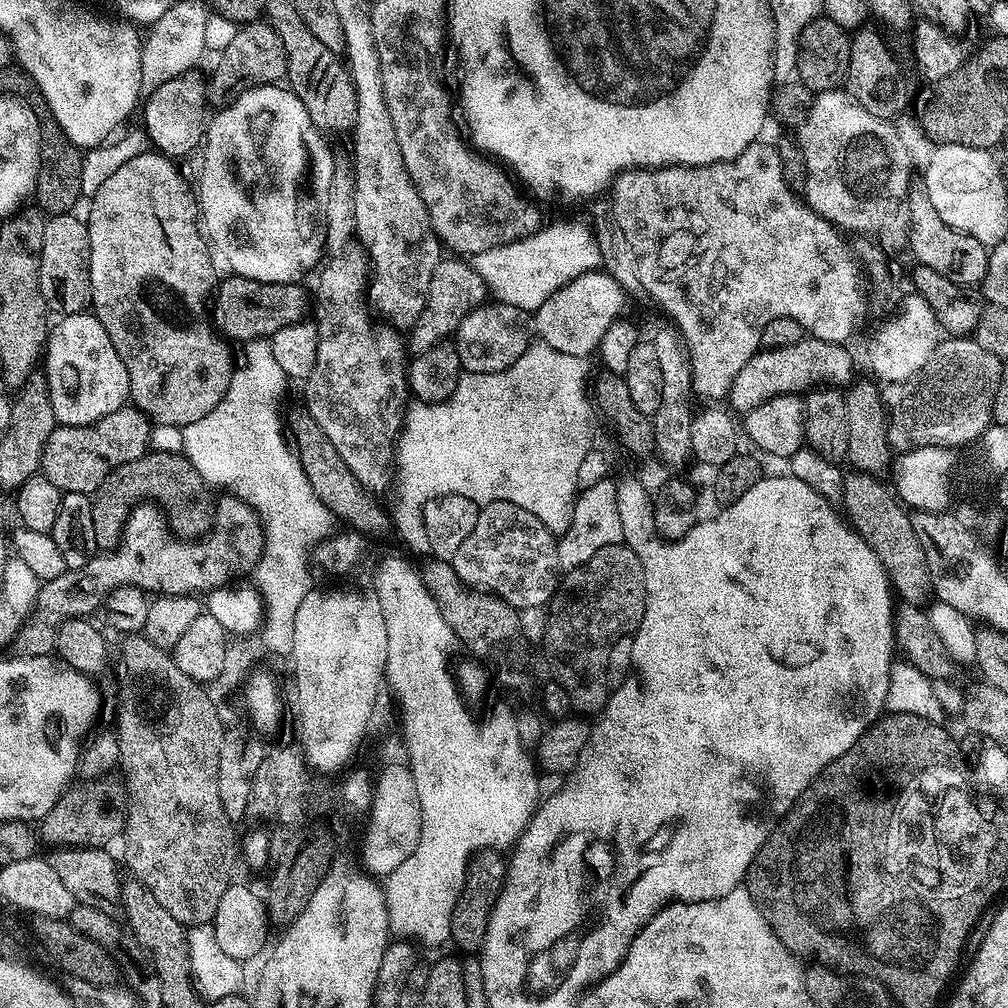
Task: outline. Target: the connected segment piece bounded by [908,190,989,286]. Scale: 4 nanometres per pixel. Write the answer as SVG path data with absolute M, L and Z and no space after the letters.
M923 190L911 193L910 210L912 211L912 225L908 235L908 248L916 255L915 263L930 266L930 270L938 270L938 274L950 278L950 282L955 284L979 285L984 279L988 265L989 249L986 245L978 242L978 238L974 238L970 234L946 226L946 222L942 222L942 218L938 218L938 210L934 210L934 206L930 206L930 198Z

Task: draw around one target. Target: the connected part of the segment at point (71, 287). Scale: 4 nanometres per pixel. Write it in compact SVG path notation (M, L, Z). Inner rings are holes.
M52 214L44 221L42 234L42 254L40 255L40 293L48 304L48 311L61 317L72 316L75 312L85 311L92 299L90 286L90 234L88 225L76 214Z

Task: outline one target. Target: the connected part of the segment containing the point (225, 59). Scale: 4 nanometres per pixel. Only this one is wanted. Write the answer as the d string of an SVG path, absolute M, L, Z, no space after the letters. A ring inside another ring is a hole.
M248 22L239 27L230 44L219 53L218 58L220 61L217 62L212 77L206 80L207 103L212 106L214 104L216 104L215 106L227 106L236 101L243 92L248 92L262 84L279 85L288 74L286 50L282 46L282 38L278 38L272 25L267 22Z

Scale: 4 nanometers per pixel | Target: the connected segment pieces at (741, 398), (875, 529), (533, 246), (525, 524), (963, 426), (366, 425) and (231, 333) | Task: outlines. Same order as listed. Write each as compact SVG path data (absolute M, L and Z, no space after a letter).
M805 338L790 346L756 352L750 358L750 362L746 362L742 370L738 370L738 376L734 378L728 391L727 403L732 403L730 408L733 413L743 414L754 410L754 406L774 396L803 393L813 382L851 381L854 373L852 373L852 360L848 357L848 350L843 344Z
M859 470L851 471L843 473L839 498L839 503L844 504L843 511L848 523L878 554L895 595L903 603L923 605L929 599L927 596L930 596L928 567L926 556L922 554L922 546L918 542L918 534L914 534L909 509L900 503L885 481L885 485L880 481L879 475Z
M584 224L547 225L532 236L474 256L475 268L499 303L519 308L524 314L532 314L535 308L551 301L558 289L582 274L597 271L601 264L601 241L596 241L595 234Z
M495 500L481 507L478 522L475 523L470 538L462 542L458 553L450 563L465 585L498 596L512 608L522 612L538 607L541 609L547 605L556 592L560 581L558 569L562 566L559 560L558 540L553 529L535 518L531 512L514 503L501 500Z
M944 338L936 345L934 354L918 374L902 382L884 384L884 411L888 413L888 442L893 449L907 450L922 446L942 446L959 449L960 444L979 441L985 430L994 423L992 411L998 403L1000 383L1004 380L1005 365L990 354L974 338Z
M349 250L341 253L340 256L333 256L319 269L320 285L316 288L316 296L314 292L314 312L316 308L317 316L314 317L316 325L317 350L316 361L314 362L314 370L308 375L306 383L303 385L306 407L309 414L314 418L314 422L318 422L318 426L326 434L326 438L330 438L330 442L334 442L334 450L338 450L338 454L342 454L342 462L346 462L346 466L350 468L353 475L360 480L365 489L380 488L388 480L388 467L393 467L394 453L398 448L398 441L404 427L404 419L410 407L410 389L408 386L408 370L406 367L406 356L404 360L404 344L396 336L375 336L372 333L372 324L368 321L370 317L369 309L366 307L366 260L359 251Z
M228 274L214 289L210 300L210 320L215 331L225 341L258 340L271 338L282 326L299 324L305 319L304 311L309 311L310 296L300 289L299 283L279 284L278 282L258 282L254 278Z

